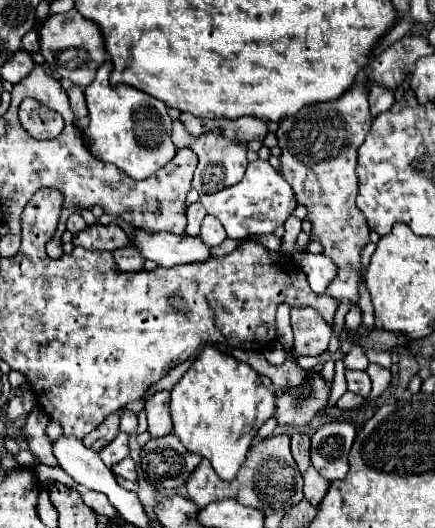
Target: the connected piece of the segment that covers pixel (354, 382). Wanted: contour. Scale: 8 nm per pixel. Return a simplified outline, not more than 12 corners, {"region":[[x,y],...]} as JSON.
{"region":[[346,370],[348,390],[362,398],[370,394],[366,372]]}

